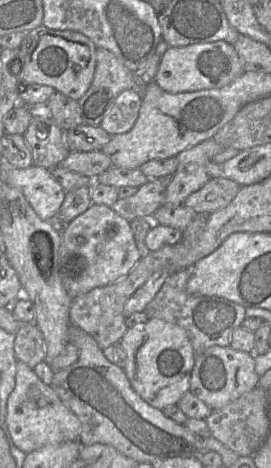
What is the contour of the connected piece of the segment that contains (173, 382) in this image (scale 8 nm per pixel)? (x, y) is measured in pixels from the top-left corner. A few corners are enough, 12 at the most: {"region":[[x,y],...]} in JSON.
{"region":[[151,318],[120,344],[135,392],[163,410],[189,392],[196,354]]}

